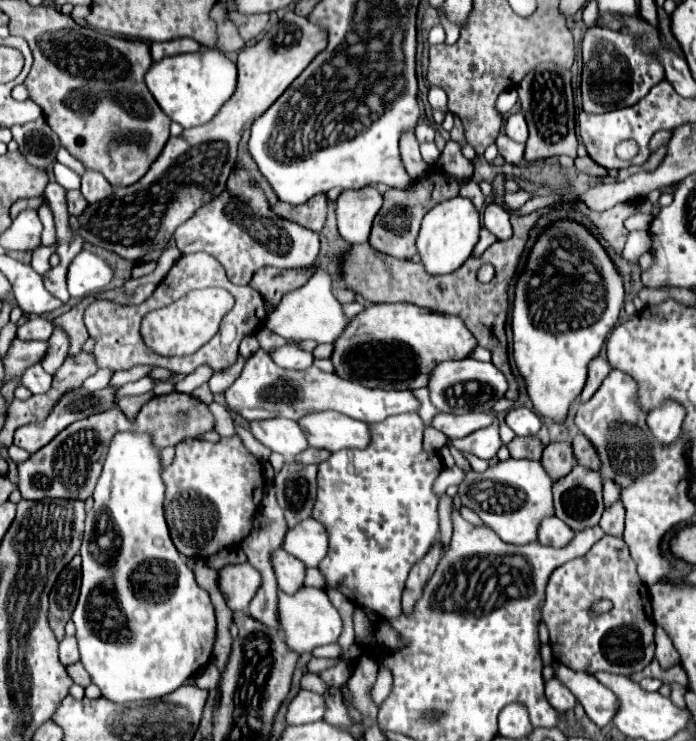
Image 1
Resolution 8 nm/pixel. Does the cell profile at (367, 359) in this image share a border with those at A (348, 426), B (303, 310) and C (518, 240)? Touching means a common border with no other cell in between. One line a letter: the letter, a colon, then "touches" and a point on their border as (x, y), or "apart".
A: apart
B: touches (343, 331)
C: touches (433, 311)

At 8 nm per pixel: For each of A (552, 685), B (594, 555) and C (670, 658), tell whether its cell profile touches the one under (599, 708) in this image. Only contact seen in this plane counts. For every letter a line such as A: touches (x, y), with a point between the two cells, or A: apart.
A: touches (566, 686)
B: touches (572, 669)
C: apart

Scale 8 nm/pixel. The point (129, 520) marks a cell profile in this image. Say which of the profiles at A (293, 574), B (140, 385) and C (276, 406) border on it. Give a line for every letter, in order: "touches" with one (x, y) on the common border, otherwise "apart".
A: apart
B: apart
C: apart

